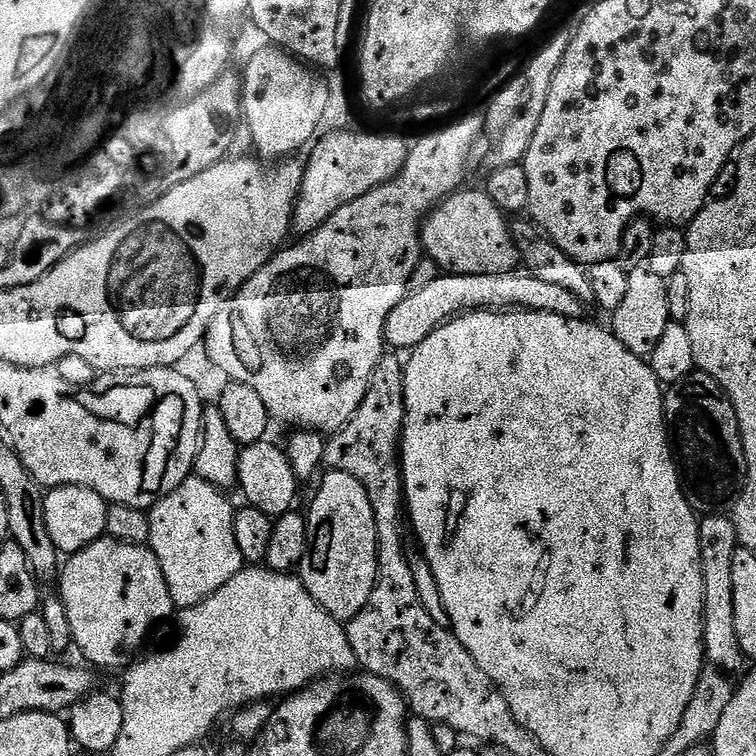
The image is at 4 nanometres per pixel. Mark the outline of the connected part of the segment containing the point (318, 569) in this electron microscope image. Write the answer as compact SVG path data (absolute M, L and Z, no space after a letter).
M328 470L319 477L319 480L320 489L317 490L312 505L306 508L308 545L298 569L298 575L306 586L306 590L310 590L310 594L334 619L347 622L354 619L364 609L376 585L380 551L376 545L374 510L370 506L370 498L366 494L366 490L362 486L362 482L358 482L358 478L345 472Z

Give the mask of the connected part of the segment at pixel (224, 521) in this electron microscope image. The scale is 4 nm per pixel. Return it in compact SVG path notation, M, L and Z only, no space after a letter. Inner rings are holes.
M195 474L182 482L170 495L153 504L150 518L150 538L147 547L158 558L170 598L177 609L193 608L202 603L214 590L222 590L234 574L246 566L242 550L234 539L236 512L221 489Z

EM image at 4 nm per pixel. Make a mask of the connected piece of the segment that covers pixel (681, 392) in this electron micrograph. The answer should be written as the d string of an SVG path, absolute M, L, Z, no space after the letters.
M693 374L676 384L667 385L664 393L664 415L670 425L670 443L678 465L680 485L684 497L688 499L688 505L697 514L724 514L735 508L736 499L744 489L746 475L744 443L734 406L724 395L720 383L709 376Z

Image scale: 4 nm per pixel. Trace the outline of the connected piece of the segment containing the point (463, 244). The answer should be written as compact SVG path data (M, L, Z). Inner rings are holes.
M482 190L468 191L453 192L424 217L420 242L427 259L454 276L515 273L518 257L505 213L500 212Z

